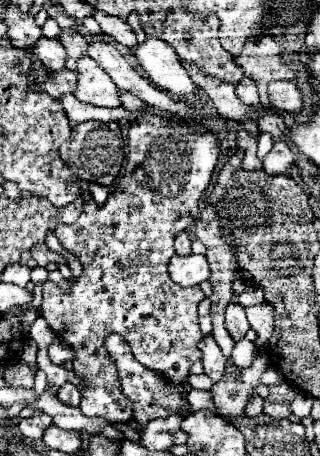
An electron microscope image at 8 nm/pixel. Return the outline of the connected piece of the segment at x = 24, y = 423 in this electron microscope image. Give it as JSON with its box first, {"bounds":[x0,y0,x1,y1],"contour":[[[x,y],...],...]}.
{"bounds":[18,412,52,440],"contour":[[[44,412],[36,414],[36,416],[30,416],[30,418],[22,418],[18,422],[18,430],[22,436],[30,438],[30,440],[38,440],[44,432],[44,428],[48,428],[52,424],[52,418]]]}

